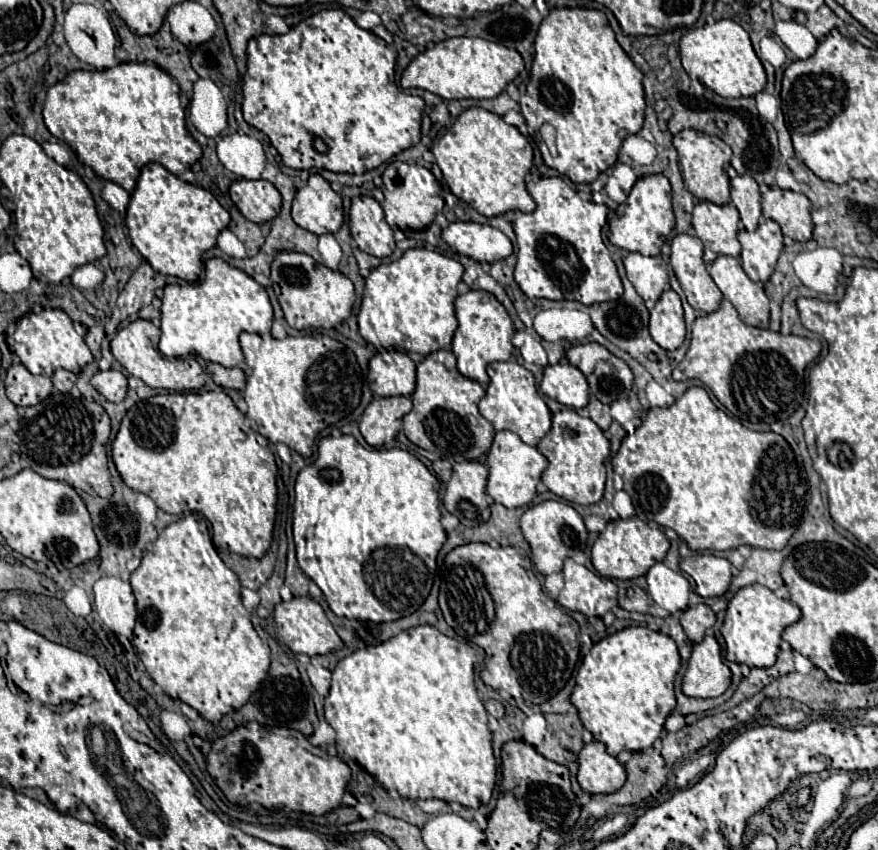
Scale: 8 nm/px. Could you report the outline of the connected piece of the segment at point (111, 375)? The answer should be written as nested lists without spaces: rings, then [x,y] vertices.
[[[114,369],[98,371],[92,377],[92,385],[98,393],[102,393],[112,403],[120,403],[126,397],[126,391],[128,391],[126,377],[120,371],[114,371]]]

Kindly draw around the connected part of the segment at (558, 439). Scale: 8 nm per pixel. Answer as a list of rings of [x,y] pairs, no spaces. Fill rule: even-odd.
[[[562,409],[552,417],[552,429],[538,443],[538,451],[548,459],[548,469],[542,473],[542,483],[558,497],[578,503],[592,505],[604,495],[606,483],[606,459],[610,455],[610,441],[604,431],[588,417],[580,417],[574,409]]]

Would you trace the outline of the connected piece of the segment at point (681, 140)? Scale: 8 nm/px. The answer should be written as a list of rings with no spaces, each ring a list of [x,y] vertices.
[[[684,129],[678,135],[674,135],[674,147],[680,157],[682,165],[682,177],[686,189],[704,201],[710,201],[714,205],[726,205],[730,201],[730,179],[728,179],[728,165],[732,159],[730,147],[716,135],[706,135],[694,129]]]

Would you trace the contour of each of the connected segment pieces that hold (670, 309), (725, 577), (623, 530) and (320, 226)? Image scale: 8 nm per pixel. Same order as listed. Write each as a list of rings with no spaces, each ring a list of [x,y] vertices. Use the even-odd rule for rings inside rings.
[[[666,289],[650,311],[650,335],[666,351],[674,351],[684,343],[684,311],[676,291]]]
[[[712,553],[692,555],[680,561],[680,569],[696,583],[694,591],[700,597],[720,597],[726,593],[732,579],[732,565],[724,557]]]
[[[636,517],[616,519],[616,521],[610,521],[604,533],[600,533],[600,537],[594,541],[592,565],[600,575],[610,579],[636,579],[644,575],[650,569],[650,565],[662,561],[666,557],[668,547],[670,543],[660,529],[646,525]]]
[[[314,173],[292,201],[292,219],[296,225],[316,235],[336,233],[344,221],[342,197],[322,175]]]

